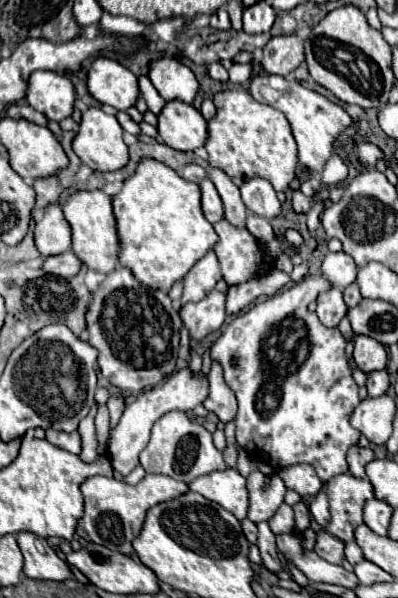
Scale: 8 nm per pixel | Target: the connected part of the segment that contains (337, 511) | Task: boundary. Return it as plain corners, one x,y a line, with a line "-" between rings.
338,474
328,484
330,522
326,532
338,536
344,542
354,540
354,530
362,524
362,508
368,498
374,498
374,488
368,480
354,478
350,474

